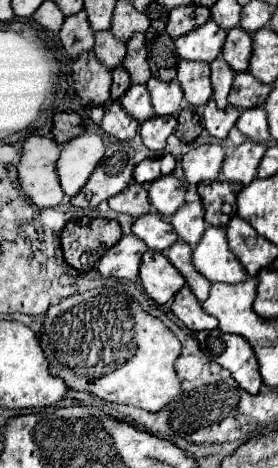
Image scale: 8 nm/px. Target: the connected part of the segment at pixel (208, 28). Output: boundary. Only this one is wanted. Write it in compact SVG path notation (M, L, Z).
M208 19L200 29L194 29L192 33L178 37L174 43L180 59L210 63L220 55L224 39L226 39L226 29L220 29L216 21Z

